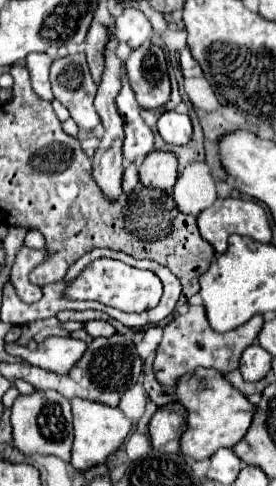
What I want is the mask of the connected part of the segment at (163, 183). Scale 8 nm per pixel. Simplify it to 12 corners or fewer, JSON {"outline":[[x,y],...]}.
{"outline":[[153,152],[139,168],[145,188],[173,192],[177,158]]}

